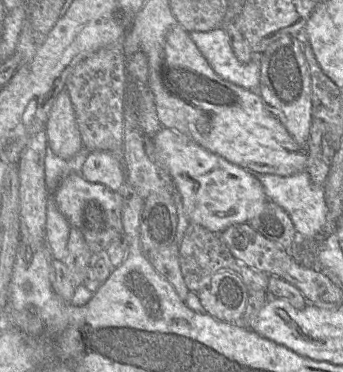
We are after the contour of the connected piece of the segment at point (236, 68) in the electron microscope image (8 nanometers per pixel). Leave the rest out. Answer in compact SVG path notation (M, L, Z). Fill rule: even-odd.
M221 27L210 31L193 31L190 32L190 37L206 58L212 69L221 78L255 93L259 93L258 85L260 80L260 59L262 54L253 53L253 60L251 62L246 64L240 62L231 47L226 31Z

